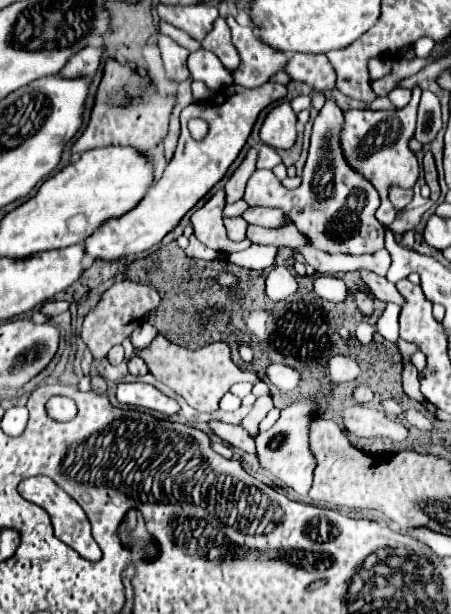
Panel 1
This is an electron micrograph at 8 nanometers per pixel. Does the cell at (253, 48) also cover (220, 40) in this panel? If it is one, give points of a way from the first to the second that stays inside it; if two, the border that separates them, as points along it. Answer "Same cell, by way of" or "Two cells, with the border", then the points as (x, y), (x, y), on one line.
Two cells, with the border (226, 19), (226, 22), (229, 24), (230, 27), (231, 41), (233, 42), (236, 52), (239, 54), (240, 57), (239, 67), (237, 67), (232, 72)

